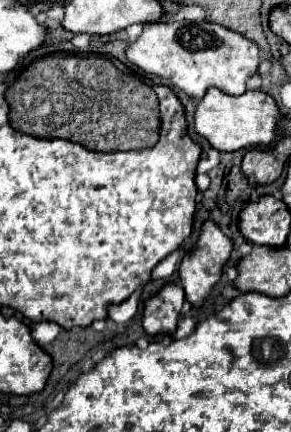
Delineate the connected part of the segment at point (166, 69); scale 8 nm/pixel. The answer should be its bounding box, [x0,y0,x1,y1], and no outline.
[126,22,260,100]

